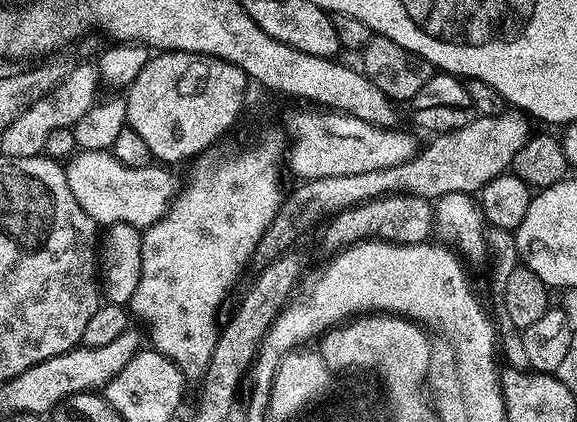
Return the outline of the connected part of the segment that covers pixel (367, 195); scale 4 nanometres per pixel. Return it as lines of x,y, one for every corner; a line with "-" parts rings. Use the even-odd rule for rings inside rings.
507,111
500,116
480,115
456,131
433,136
424,151
419,150
396,167
366,171
361,175
326,176
301,182
298,184
300,186
283,198
272,223
254,248
250,256
249,272
257,275
281,253
291,252
297,246
294,244
315,219
335,215
362,201
370,201
387,193
414,193
426,200
436,201
450,193
474,195
481,192
491,179
498,177
513,164
516,152
530,136
527,122
529,120
518,111

